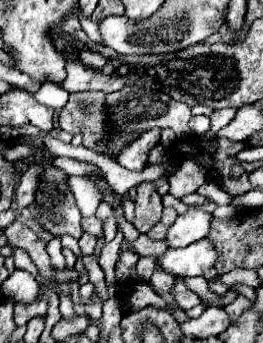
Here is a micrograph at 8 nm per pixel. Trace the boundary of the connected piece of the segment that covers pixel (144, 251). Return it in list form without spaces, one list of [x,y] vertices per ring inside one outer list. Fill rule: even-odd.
[[[141,234],[141,236],[135,240],[133,248],[135,248],[135,252],[137,252],[139,256],[159,258],[159,256],[163,256],[163,254],[165,254],[165,250],[167,250],[169,246],[167,246],[167,242],[165,242],[165,240],[155,242],[155,240],[151,240],[147,234]]]

